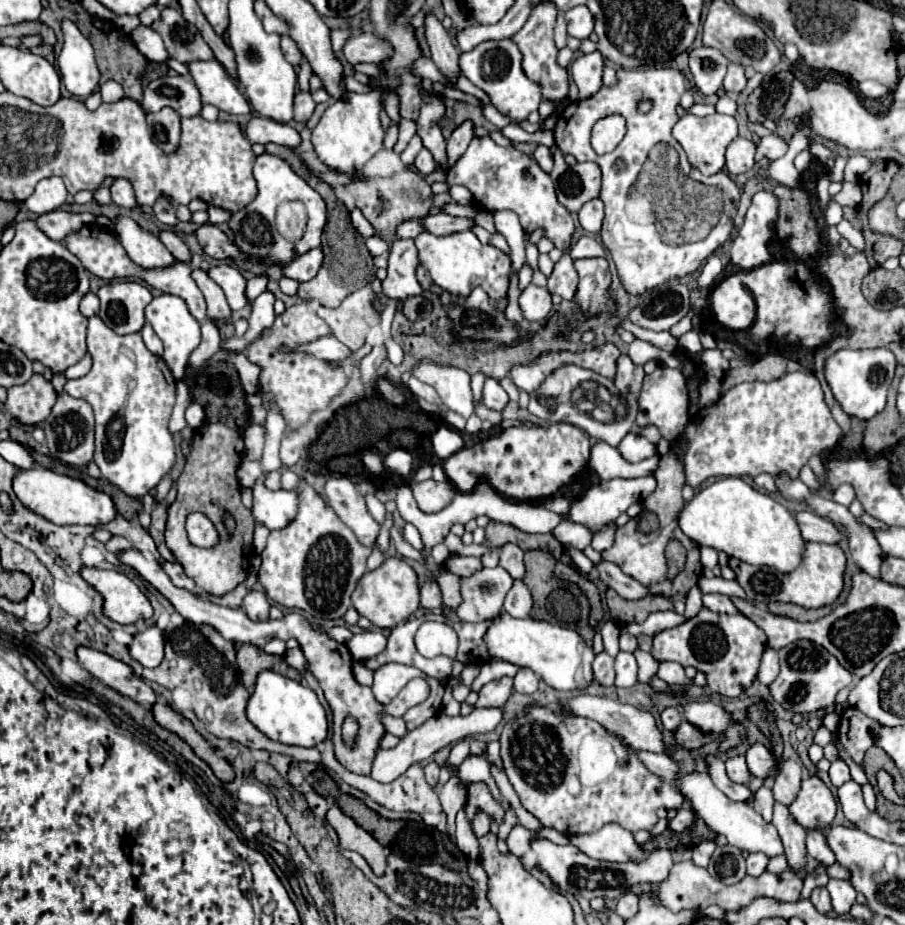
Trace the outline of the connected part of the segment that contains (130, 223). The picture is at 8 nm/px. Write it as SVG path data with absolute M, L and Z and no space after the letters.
M118 215L112 223L116 237L120 239L128 257L136 265L144 269L154 269L154 267L168 267L176 261L172 253L162 245L162 241L154 233L142 229L132 217Z

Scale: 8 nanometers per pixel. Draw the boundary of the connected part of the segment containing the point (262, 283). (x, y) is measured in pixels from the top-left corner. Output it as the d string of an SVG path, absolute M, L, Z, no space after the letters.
M258 275L258 277L252 277L246 285L246 297L248 301L254 301L262 291L266 291L266 283L268 283L268 277L264 275Z

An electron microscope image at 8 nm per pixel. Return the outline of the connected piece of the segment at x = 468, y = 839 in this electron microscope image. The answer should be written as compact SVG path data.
M464 811L456 813L456 845L458 849L468 855L470 859L476 859L480 855L480 845L478 845L478 837L472 831L472 825L466 821Z

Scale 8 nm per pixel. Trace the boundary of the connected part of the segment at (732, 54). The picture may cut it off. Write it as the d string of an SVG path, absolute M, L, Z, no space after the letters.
M712 1L706 21L704 21L704 27L702 27L702 45L716 47L718 51L722 51L722 55L730 63L738 63L742 67L754 67L754 71L762 73L762 75L772 71L780 61L778 47L760 29L760 25L752 17L746 17L740 11L736 11L726 1Z

